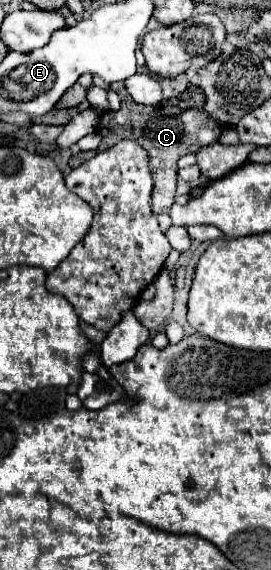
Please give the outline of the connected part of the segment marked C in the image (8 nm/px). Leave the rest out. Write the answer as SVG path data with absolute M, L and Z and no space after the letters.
M115 83L113 89L119 93L119 97L123 97L121 109L119 111L109 109L109 111L101 113L99 133L101 133L103 141L99 145L99 151L113 147L113 143L121 141L121 139L131 139L131 141L141 143L141 147L147 149L147 153L149 153L149 167L151 167L151 175L155 181L153 209L155 209L155 213L161 213L173 205L173 197L175 197L175 189L177 189L177 161L179 161L179 157L183 157L185 153L199 151L203 145L215 143L217 137L221 135L221 125L213 117L209 117L203 109L187 109L181 115L165 117L153 105L145 107L145 105L135 103L131 99L131 95L127 93L125 83Z

